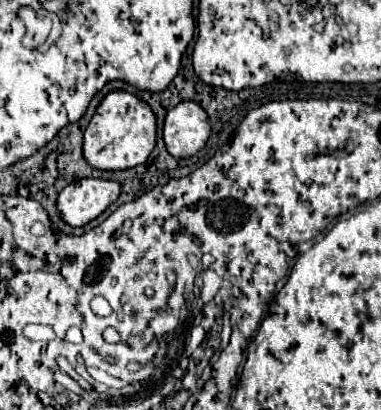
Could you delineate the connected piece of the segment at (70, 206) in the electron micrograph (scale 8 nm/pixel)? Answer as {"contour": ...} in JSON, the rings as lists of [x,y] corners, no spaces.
{"contour":[[[79,179],[69,183],[57,199],[61,219],[73,227],[83,227],[117,201],[121,185],[109,179]]]}

